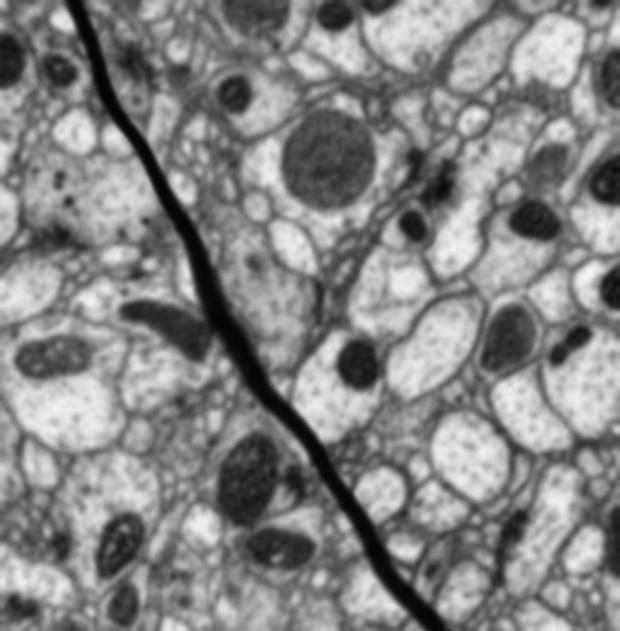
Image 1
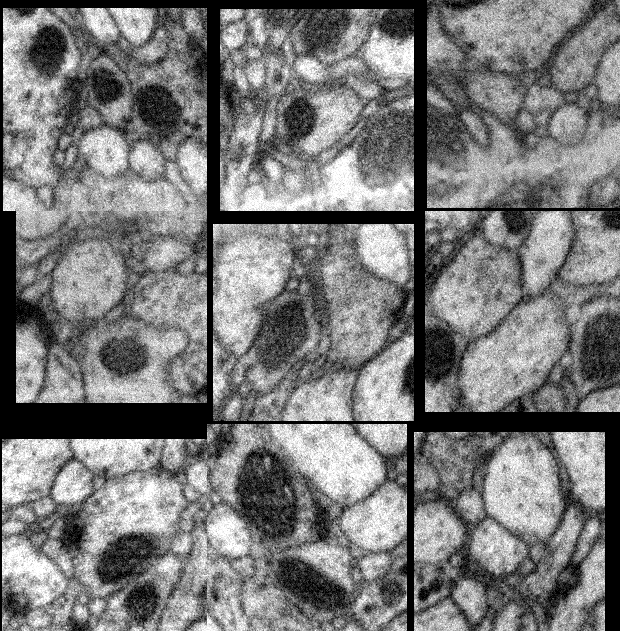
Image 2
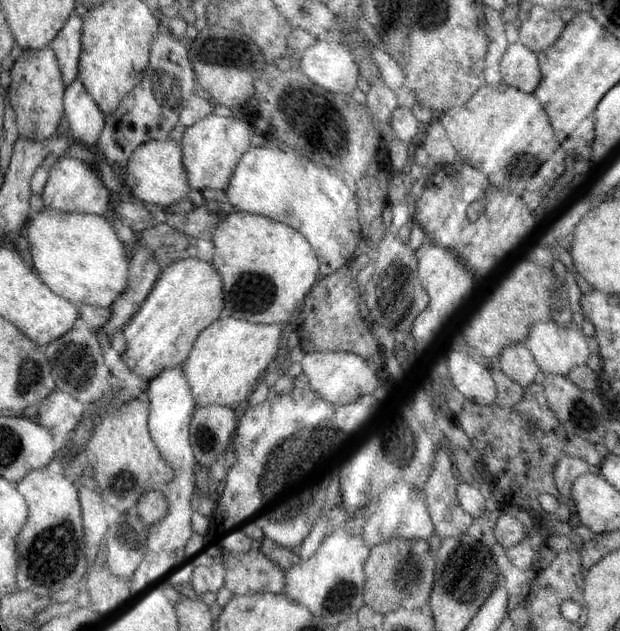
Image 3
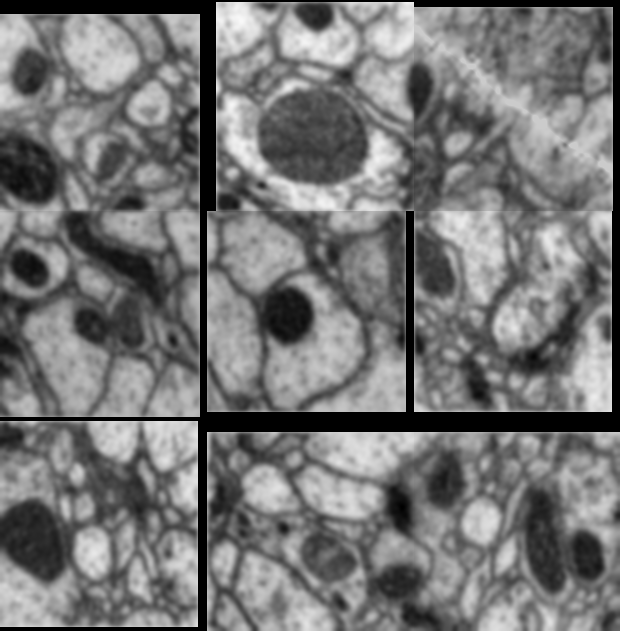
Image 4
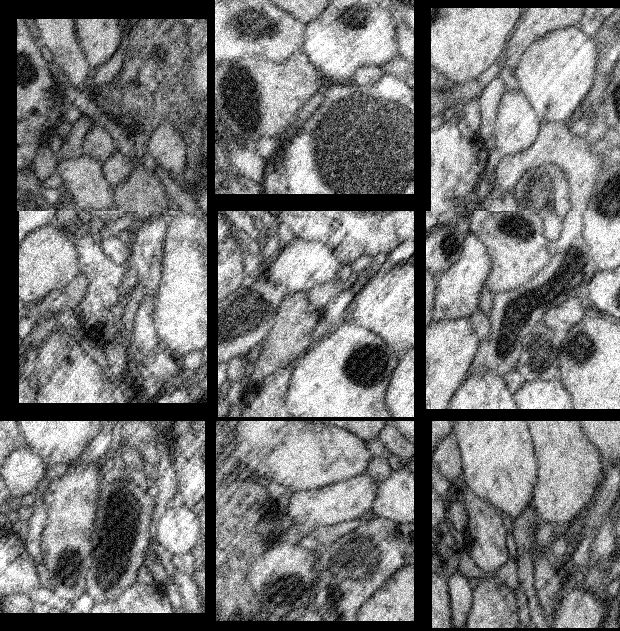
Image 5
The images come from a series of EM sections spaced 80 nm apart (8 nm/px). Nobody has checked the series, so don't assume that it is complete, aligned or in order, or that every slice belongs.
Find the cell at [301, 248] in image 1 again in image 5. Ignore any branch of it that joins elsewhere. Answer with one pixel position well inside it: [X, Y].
[300, 266]

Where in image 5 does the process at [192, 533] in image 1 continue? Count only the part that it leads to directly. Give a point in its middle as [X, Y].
[176, 531]

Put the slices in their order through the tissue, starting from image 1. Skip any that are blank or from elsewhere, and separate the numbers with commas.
1, 2, 3, 4, 5

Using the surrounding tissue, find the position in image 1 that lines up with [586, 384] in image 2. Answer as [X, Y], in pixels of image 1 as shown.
[493, 371]

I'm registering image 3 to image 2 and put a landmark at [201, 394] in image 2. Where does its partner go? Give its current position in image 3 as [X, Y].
[433, 167]

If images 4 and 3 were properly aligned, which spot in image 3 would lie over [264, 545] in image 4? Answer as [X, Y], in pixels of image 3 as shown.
[124, 111]

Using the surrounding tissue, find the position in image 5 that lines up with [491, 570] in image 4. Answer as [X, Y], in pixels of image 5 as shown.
[166, 577]

